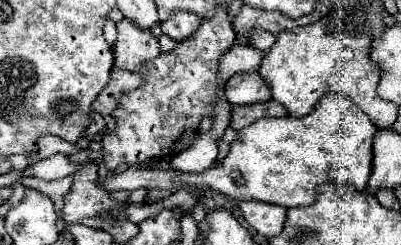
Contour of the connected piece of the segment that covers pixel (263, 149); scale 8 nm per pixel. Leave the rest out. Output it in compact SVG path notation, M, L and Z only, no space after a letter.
M325 95L313 111L305 117L267 117L255 121L253 125L237 131L237 139L231 145L231 151L221 167L207 169L203 173L181 173L181 171L157 171L127 169L119 175L101 181L107 191L115 189L171 189L177 191L181 185L191 187L211 187L235 199L265 201L283 207L311 205L317 195L317 185L327 181L341 181L355 185L359 191L367 189L373 163L373 135L377 127L371 123L367 113L357 109L353 101L345 95Z

